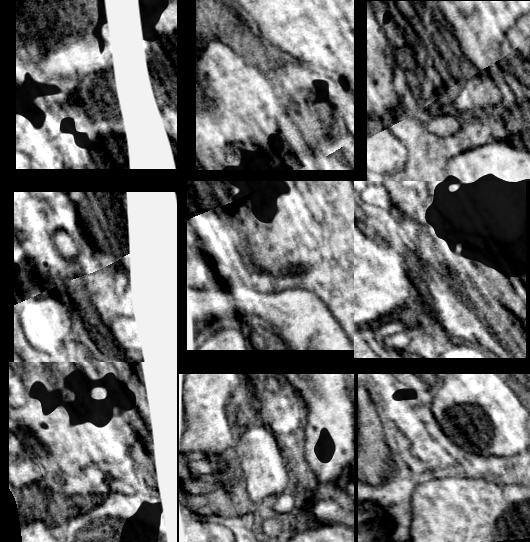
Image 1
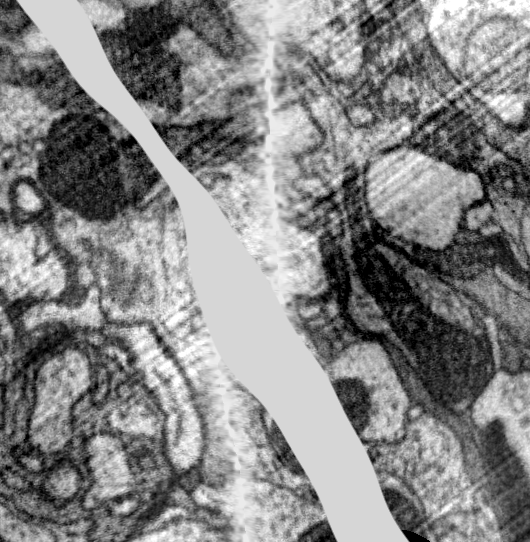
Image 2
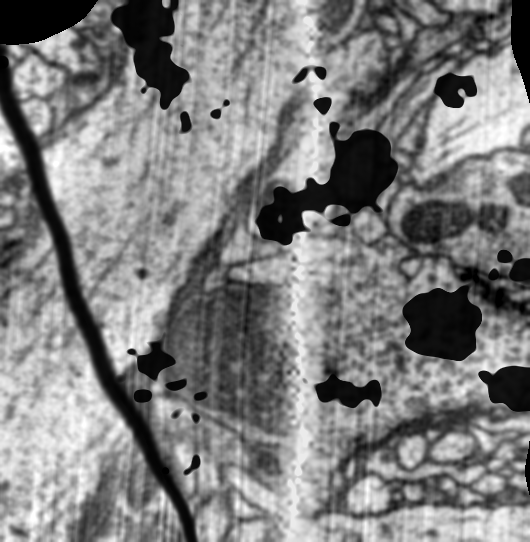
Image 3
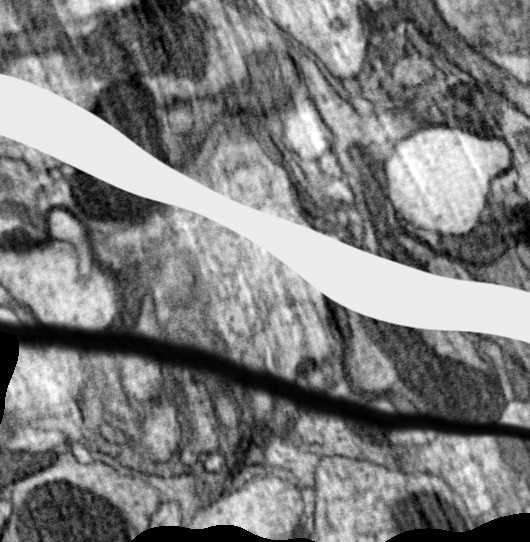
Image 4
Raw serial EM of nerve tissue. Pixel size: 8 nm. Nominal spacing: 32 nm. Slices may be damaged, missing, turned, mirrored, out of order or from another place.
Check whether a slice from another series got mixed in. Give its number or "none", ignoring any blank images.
3

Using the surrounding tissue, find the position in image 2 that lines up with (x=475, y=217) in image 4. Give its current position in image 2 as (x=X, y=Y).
(x=450, y=237)

